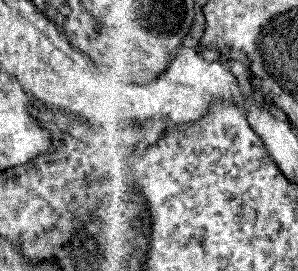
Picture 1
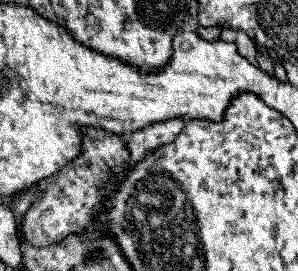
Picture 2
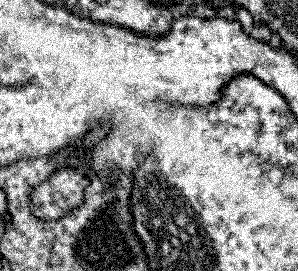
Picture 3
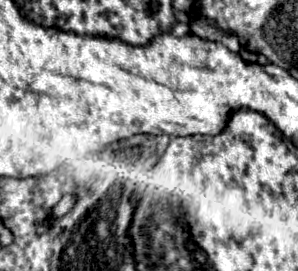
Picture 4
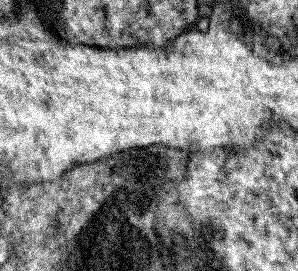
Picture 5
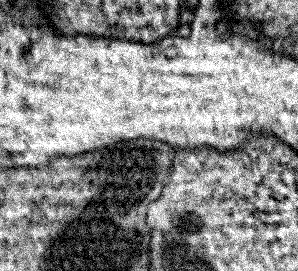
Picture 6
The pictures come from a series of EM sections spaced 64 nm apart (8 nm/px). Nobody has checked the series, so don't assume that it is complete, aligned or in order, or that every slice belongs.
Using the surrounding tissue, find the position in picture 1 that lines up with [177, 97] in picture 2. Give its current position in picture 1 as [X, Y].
[162, 104]

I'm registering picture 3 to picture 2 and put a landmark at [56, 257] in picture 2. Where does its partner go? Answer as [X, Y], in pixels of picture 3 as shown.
[58, 238]

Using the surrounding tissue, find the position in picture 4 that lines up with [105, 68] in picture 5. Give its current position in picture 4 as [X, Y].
[81, 55]

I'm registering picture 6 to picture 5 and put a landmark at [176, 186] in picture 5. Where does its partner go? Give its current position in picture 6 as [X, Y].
[160, 181]

